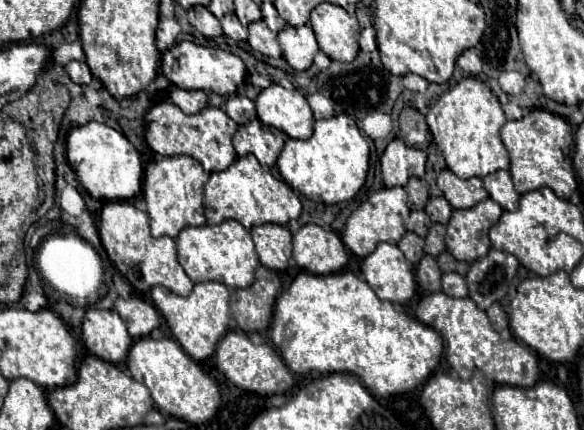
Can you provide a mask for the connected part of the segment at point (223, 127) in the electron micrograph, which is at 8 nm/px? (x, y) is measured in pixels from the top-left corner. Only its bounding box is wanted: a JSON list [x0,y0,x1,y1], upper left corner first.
[146,101,238,173]

